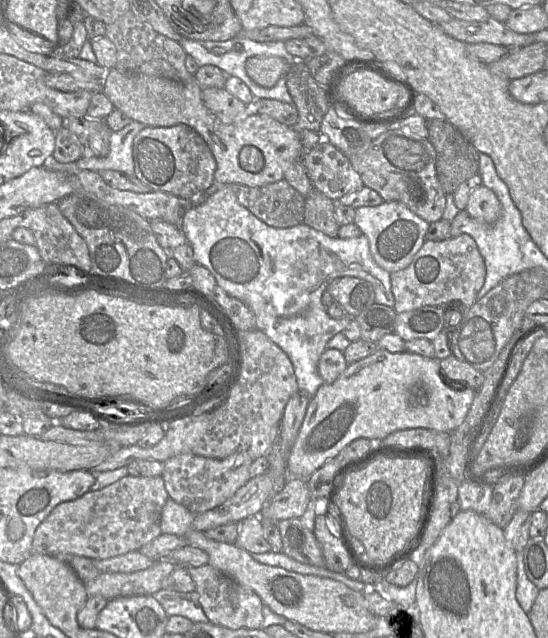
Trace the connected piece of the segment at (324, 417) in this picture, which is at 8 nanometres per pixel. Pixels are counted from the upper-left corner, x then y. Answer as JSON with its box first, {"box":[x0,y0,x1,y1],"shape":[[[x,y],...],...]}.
{"box":[288,348,476,479],"shape":[[[378,348],[373,354],[359,360],[348,364],[345,371],[331,384],[324,383],[318,389],[313,398],[310,399],[307,411],[300,427],[298,436],[295,443],[291,449],[288,458],[288,479],[290,477],[295,477],[296,479],[308,479],[317,469],[322,467],[328,460],[336,458],[339,453],[352,441],[358,438],[367,438],[373,442],[382,441],[385,437],[398,430],[412,429],[412,428],[426,428],[439,432],[454,432],[464,421],[473,399],[476,395],[475,390],[466,387],[466,383],[461,383],[464,388],[461,391],[454,390],[448,387],[440,377],[440,360],[437,358],[427,358],[416,353],[411,353],[408,351],[400,353],[391,353],[385,349]]]}

